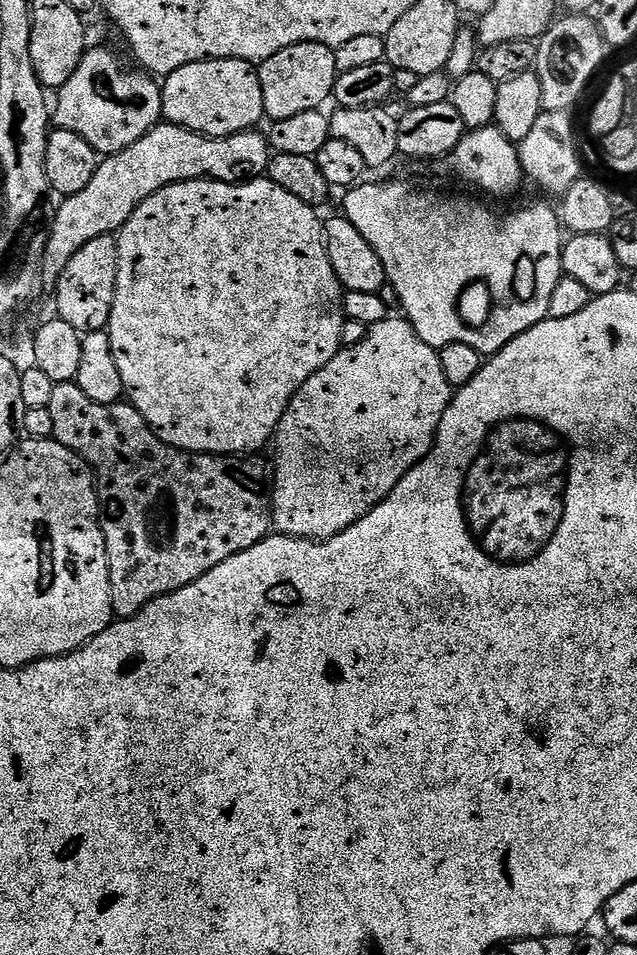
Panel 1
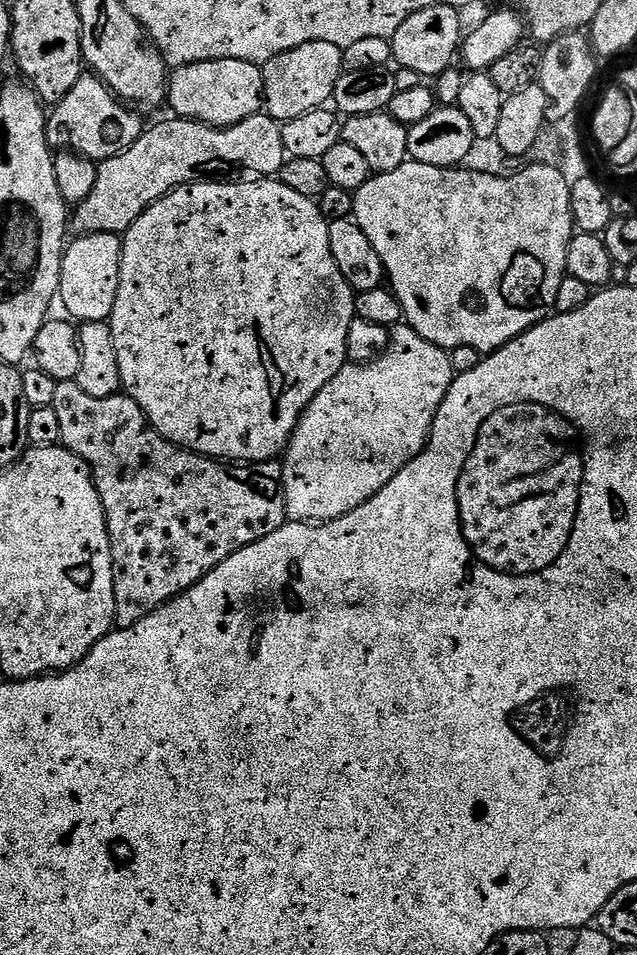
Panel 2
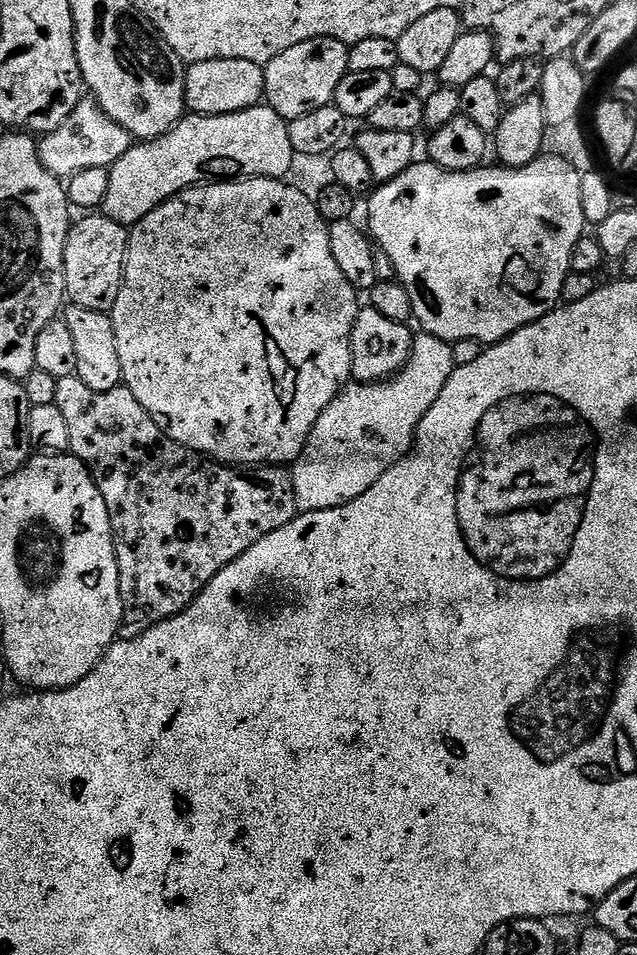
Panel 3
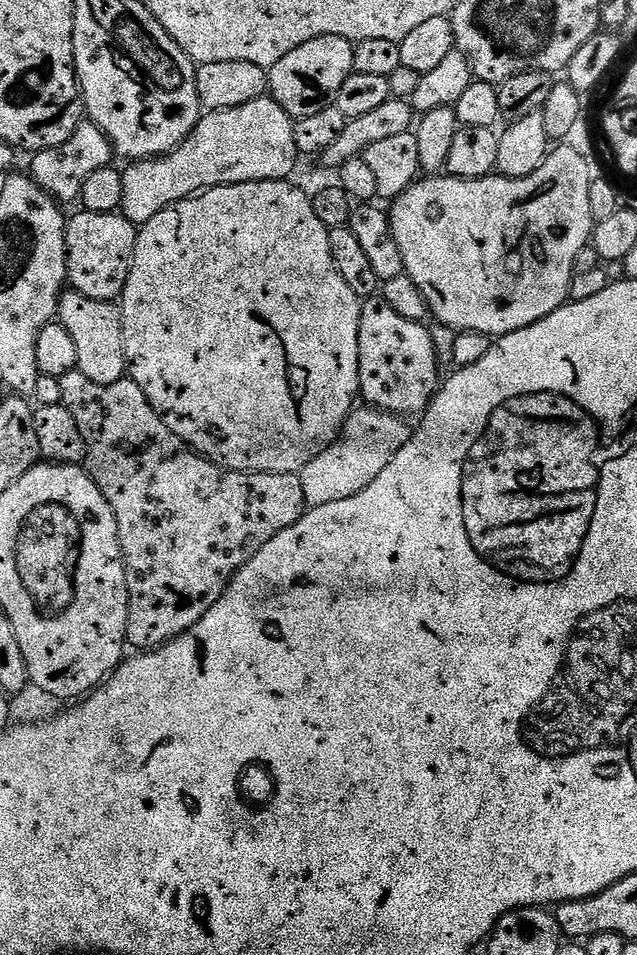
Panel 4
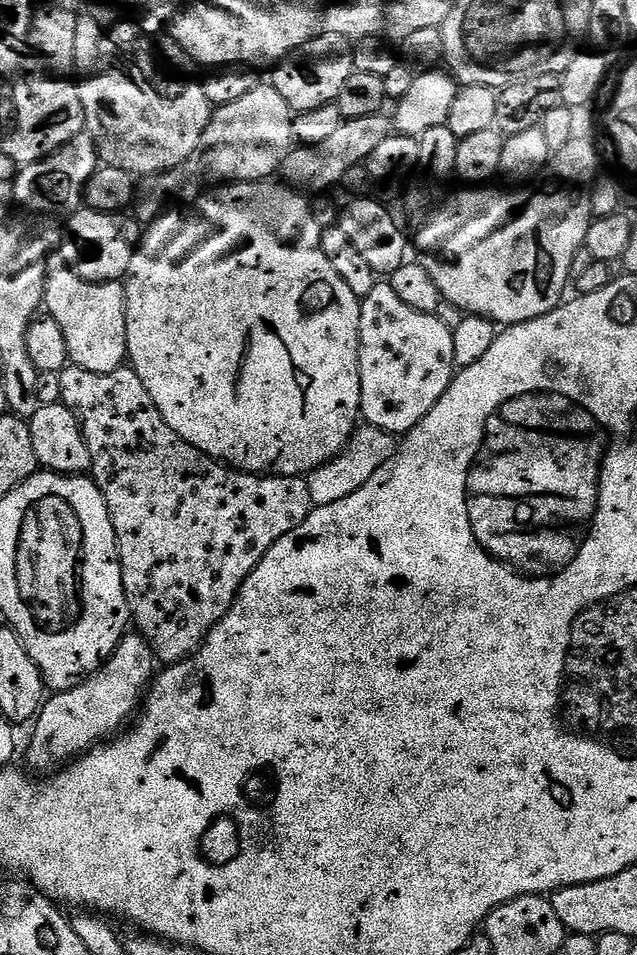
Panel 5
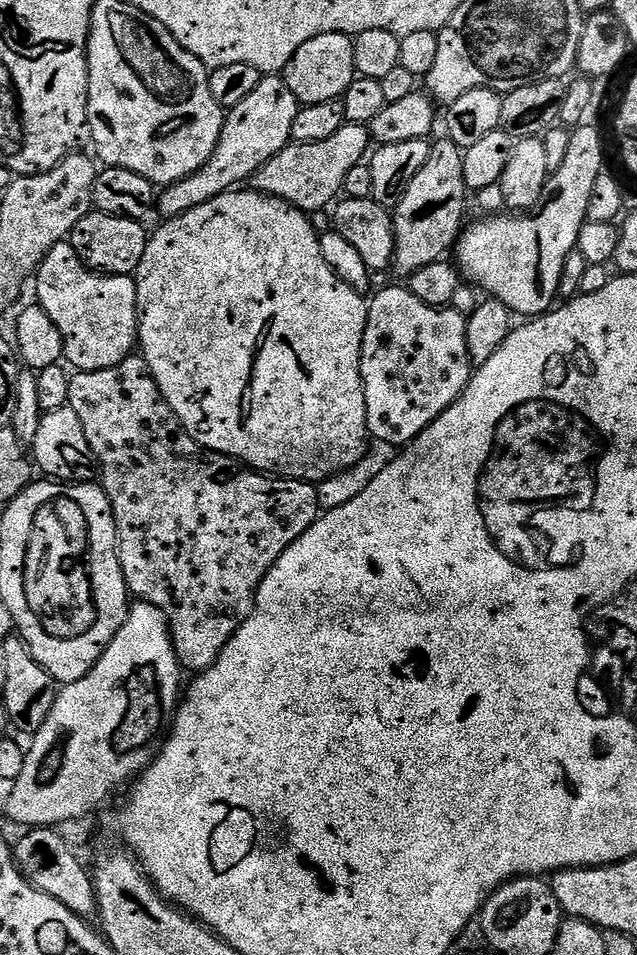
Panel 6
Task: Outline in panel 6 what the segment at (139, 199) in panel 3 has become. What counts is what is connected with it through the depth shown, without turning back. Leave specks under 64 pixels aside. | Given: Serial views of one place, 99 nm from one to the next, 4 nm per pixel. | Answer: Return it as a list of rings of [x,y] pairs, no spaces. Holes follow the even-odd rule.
[[[268,74],[261,78],[254,94],[238,102],[238,106],[227,109],[218,146],[206,166],[199,168],[193,176],[167,185],[159,193],[161,217],[181,216],[186,210],[194,210],[194,206],[202,206],[202,202],[210,202],[215,196],[243,185],[240,184],[243,180],[251,181],[263,164],[270,162],[274,154],[290,143],[294,118],[298,118],[301,107],[300,101],[294,98],[294,90],[286,86],[283,75]]]

